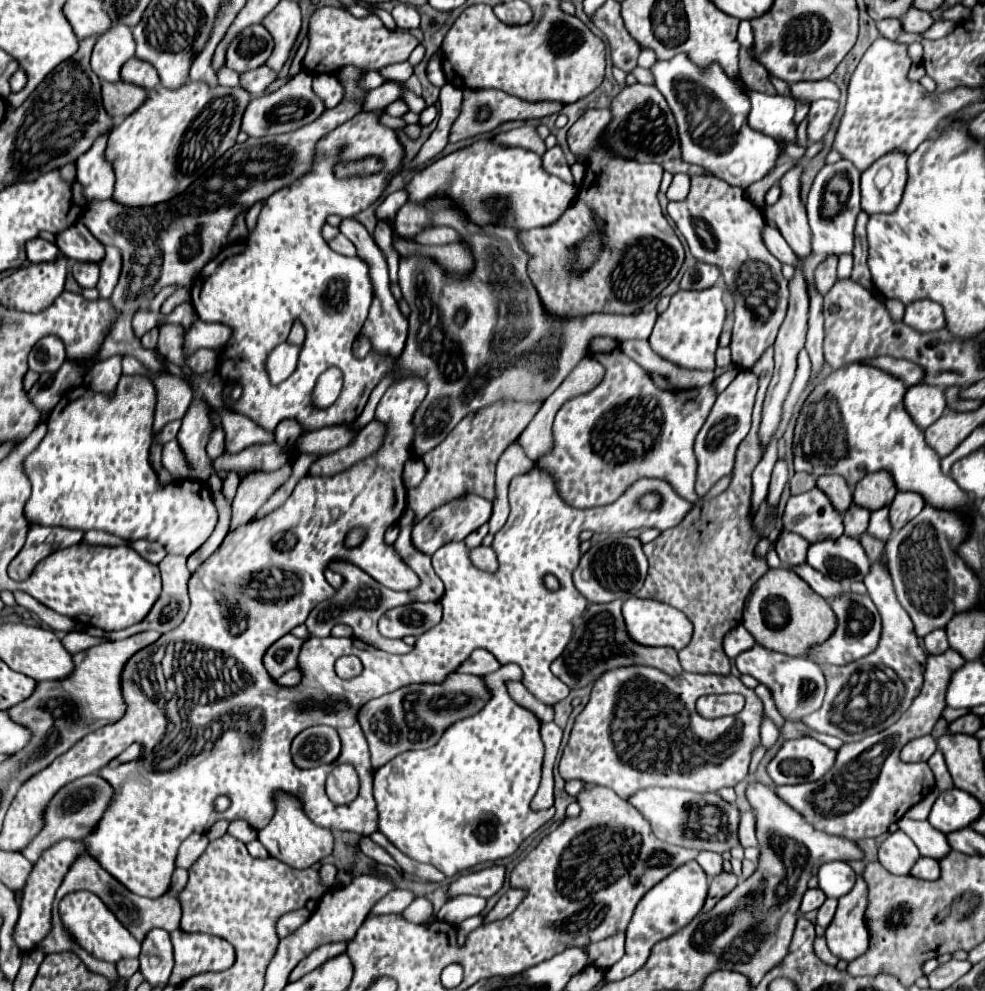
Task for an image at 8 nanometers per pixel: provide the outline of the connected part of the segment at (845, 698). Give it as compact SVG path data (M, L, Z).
M875 562L869 576L863 582L883 620L881 642L875 652L857 662L845 666L825 664L823 666L823 674L827 678L825 702L821 710L803 718L803 724L807 724L809 728L837 736L843 742L857 742L865 736L871 736L895 724L921 692L927 658L927 652L923 650L923 646L919 646L919 640L913 632L909 614L905 614L905 610L897 602L887 568L881 566L881 562Z

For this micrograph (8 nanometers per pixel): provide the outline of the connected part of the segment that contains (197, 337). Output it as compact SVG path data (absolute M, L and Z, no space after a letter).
M195 318L195 324L185 334L185 348L187 354L197 348L211 348L221 350L227 346L231 338L231 328L225 324L205 324L199 318Z

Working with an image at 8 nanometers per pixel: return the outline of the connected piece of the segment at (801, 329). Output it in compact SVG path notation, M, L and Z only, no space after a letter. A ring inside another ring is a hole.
M795 270L795 278L789 282L789 292L791 292L791 298L789 298L789 310L787 310L787 316L785 316L785 322L779 330L779 336L773 344L773 350L775 350L775 372L773 372L773 378L771 378L771 384L769 384L769 390L767 390L767 396L765 396L765 404L763 404L763 420L761 420L761 444L763 448L767 446L767 442L771 440L775 428L777 428L777 422L779 422L779 416L781 416L781 404L789 392L789 386L793 382L793 376L795 376L795 368L797 368L797 354L799 350L805 346L805 334L807 334L807 308L809 308L809 298L807 298L807 286L805 286L805 280L801 276L799 270Z

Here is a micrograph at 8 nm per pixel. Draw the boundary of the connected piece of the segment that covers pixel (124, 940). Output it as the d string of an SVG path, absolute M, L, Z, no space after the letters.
M79 890L79 892L67 894L59 902L59 914L61 914L61 922L63 922L63 928L67 930L67 934L93 958L115 964L123 958L137 958L141 952L141 944L133 938L133 934L129 934L129 930L125 930L125 926L121 926L121 922L115 918L115 914L91 892Z

